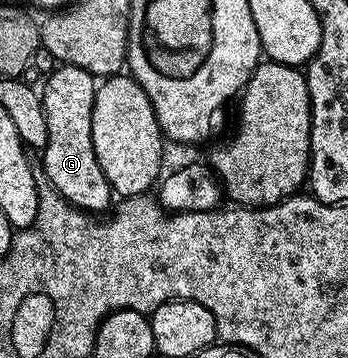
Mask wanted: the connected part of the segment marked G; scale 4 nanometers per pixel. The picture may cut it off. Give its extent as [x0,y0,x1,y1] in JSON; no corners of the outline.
[40,64,112,215]

